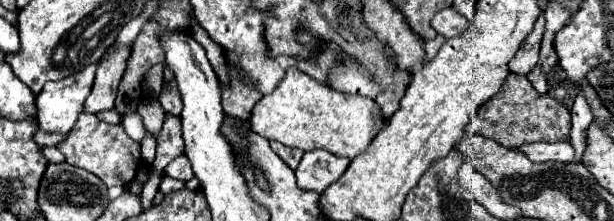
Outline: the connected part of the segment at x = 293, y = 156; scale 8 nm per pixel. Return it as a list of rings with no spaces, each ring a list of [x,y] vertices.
[[[270,141],[270,147],[276,151],[276,155],[278,155],[280,159],[284,159],[284,163],[286,163],[290,169],[296,169],[296,167],[298,167],[298,163],[300,163],[300,159],[302,159],[302,151],[300,151],[300,149],[286,147],[286,145],[278,143],[278,141]]]

